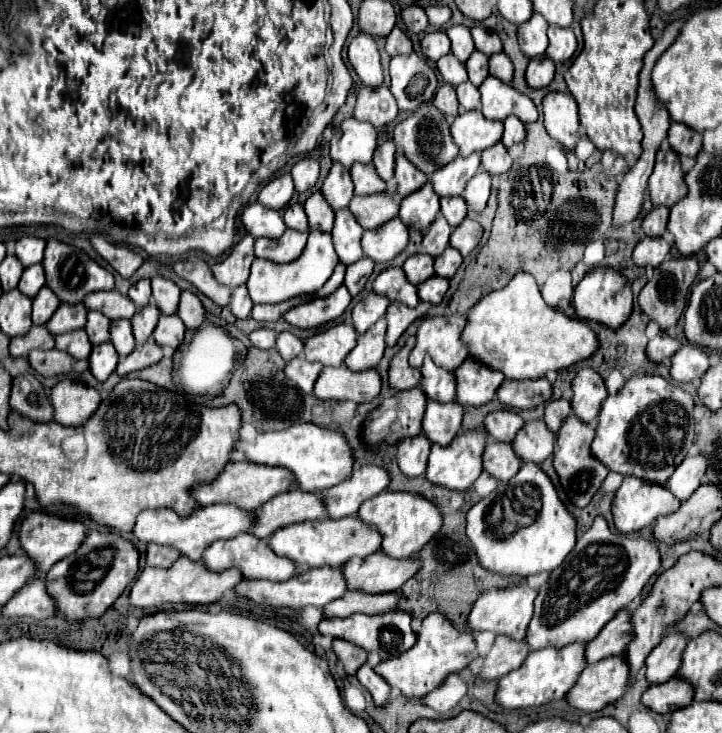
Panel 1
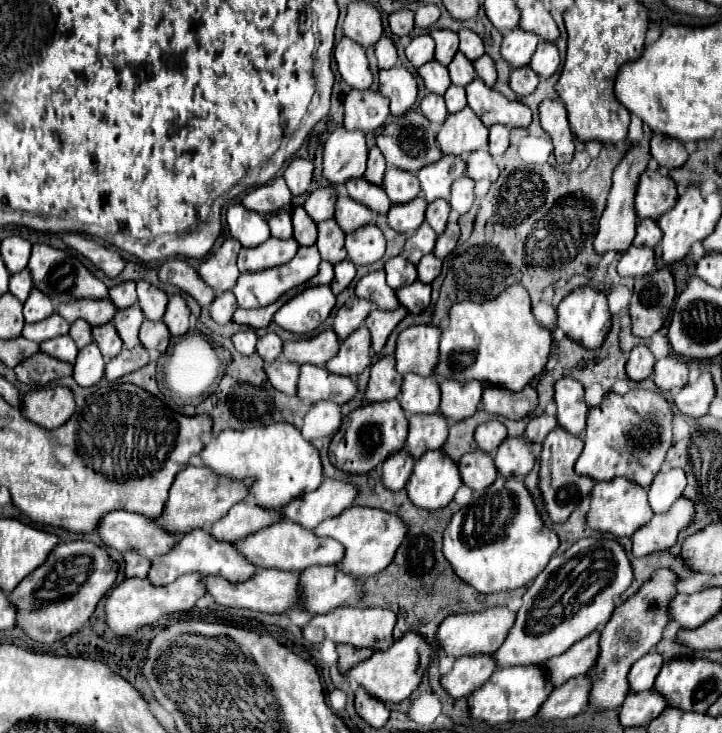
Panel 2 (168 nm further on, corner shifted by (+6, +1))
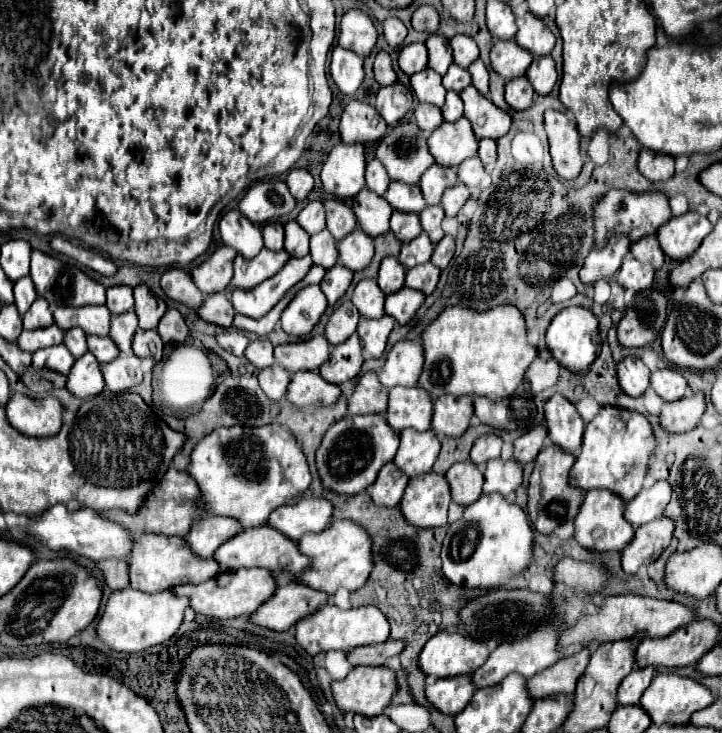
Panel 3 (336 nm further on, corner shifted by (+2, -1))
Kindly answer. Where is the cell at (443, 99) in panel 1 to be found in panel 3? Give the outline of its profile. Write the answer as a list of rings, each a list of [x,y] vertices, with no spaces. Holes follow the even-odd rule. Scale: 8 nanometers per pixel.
[[[420,103],[414,109],[414,117],[416,117],[416,123],[420,125],[420,129],[424,129],[426,133],[434,131],[444,121],[442,119],[442,109],[436,107],[436,105],[430,105],[430,103]]]

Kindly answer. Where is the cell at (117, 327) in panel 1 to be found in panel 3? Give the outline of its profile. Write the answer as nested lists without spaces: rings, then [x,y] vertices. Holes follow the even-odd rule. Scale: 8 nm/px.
[[[88,335],[88,351],[94,353],[100,363],[108,363],[116,359],[116,355],[120,353],[110,337],[96,337],[96,335]]]

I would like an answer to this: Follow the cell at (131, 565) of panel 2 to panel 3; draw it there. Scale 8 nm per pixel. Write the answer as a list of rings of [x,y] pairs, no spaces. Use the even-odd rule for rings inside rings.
[[[106,559],[98,563],[98,569],[102,571],[106,583],[112,589],[122,589],[130,585],[130,565],[122,559]]]

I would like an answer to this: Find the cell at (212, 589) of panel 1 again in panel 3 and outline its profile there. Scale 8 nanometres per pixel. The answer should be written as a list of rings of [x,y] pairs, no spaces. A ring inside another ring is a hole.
[[[126,587],[126,589],[114,591],[110,595],[96,631],[98,631],[100,639],[114,651],[124,651],[124,653],[144,651],[152,645],[158,645],[158,643],[164,643],[166,639],[170,639],[176,633],[176,629],[180,627],[180,623],[184,619],[184,609],[188,609],[188,607],[190,607],[190,599],[178,597],[172,591],[162,591],[162,593],[150,595],[150,593]]]

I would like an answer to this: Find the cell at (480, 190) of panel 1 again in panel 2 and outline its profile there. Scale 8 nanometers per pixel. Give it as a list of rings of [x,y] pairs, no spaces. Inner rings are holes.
[[[460,177],[454,185],[452,185],[452,193],[450,193],[450,207],[456,213],[466,213],[474,203],[474,181],[470,177]]]

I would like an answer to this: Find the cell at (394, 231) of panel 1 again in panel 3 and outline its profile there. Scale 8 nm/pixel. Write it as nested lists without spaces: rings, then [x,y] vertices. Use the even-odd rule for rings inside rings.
[[[356,227],[348,237],[344,237],[338,243],[338,251],[340,251],[338,263],[350,267],[352,271],[362,271],[370,265],[374,257],[374,239],[366,235],[360,227]]]

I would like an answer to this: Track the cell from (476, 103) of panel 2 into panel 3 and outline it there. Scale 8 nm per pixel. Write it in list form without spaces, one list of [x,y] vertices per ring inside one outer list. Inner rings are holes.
[[[466,87],[460,93],[464,101],[464,117],[472,121],[472,127],[476,131],[476,137],[492,137],[500,139],[506,135],[512,127],[512,115],[506,109],[496,107],[488,97],[480,95],[476,87]]]

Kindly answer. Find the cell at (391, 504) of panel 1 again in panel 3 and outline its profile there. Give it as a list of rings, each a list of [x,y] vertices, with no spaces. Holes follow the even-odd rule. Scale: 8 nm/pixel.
[[[350,519],[334,521],[320,533],[304,535],[298,541],[298,547],[304,555],[308,555],[312,559],[312,565],[308,567],[308,571],[300,573],[298,577],[296,575],[290,575],[290,577],[294,577],[296,581],[300,581],[308,587],[314,587],[318,591],[326,591],[330,595],[334,595],[338,591],[338,587],[346,587],[348,591],[360,589],[368,581],[368,577],[374,569],[372,537],[364,527],[360,527],[358,523],[352,523]]]

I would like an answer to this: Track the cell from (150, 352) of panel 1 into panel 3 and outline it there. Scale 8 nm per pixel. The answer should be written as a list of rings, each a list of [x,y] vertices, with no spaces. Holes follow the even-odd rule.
[[[118,355],[114,361],[102,365],[102,375],[106,381],[106,389],[112,393],[130,391],[134,385],[142,381],[140,371],[142,359],[136,355]]]

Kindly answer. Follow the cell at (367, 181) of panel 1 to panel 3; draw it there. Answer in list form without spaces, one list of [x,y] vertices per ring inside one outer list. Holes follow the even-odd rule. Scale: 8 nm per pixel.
[[[364,187],[356,197],[352,197],[352,209],[358,217],[360,227],[368,235],[376,237],[376,235],[382,235],[390,229],[388,221],[392,215],[392,207],[384,197],[376,195],[374,191],[368,191]]]

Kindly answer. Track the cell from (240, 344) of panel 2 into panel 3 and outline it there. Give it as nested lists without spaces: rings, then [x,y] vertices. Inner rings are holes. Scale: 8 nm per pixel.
[[[230,331],[230,333],[222,333],[222,335],[216,335],[216,341],[230,353],[234,355],[244,355],[250,339],[238,331]]]

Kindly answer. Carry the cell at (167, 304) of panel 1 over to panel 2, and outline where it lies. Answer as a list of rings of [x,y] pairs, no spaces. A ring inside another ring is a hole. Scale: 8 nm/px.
[[[138,281],[136,293],[138,293],[138,307],[142,309],[144,317],[150,321],[160,321],[166,311],[168,295],[158,287],[150,285],[148,281]]]

